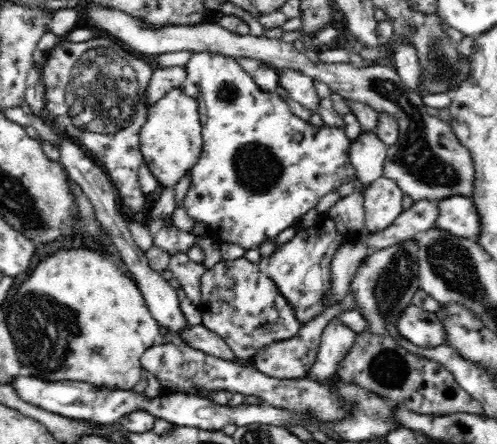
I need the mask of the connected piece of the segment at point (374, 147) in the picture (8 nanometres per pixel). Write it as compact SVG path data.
M363 131L349 145L348 157L352 168L356 169L357 180L366 186L382 177L386 155L387 144L380 140L375 131Z

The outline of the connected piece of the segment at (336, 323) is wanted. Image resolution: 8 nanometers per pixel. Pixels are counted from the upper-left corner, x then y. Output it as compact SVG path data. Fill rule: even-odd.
M338 317L330 319L323 328L318 359L306 372L304 379L326 384L337 378L338 363L352 350L356 335L357 333L343 324Z

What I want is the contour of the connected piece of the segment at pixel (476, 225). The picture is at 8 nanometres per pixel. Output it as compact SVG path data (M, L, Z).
M449 196L440 199L437 204L440 212L435 226L440 230L460 238L476 239L480 236L480 214L471 197Z

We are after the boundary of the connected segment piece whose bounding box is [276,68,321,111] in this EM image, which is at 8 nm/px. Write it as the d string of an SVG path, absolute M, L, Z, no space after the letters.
M290 68L276 69L279 85L287 90L289 97L306 108L317 111L320 97L316 93L314 79L299 70Z

